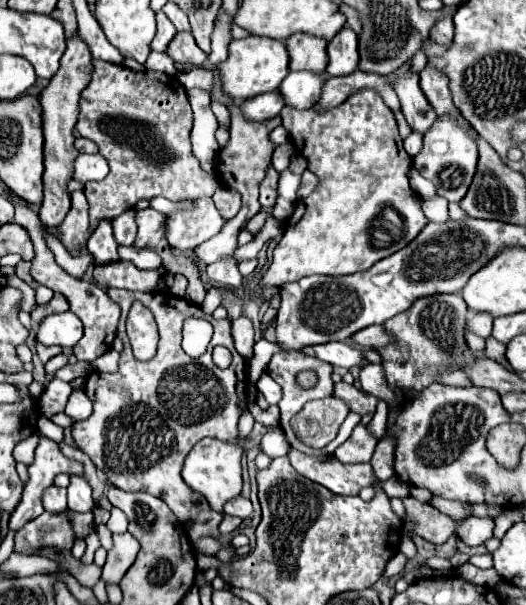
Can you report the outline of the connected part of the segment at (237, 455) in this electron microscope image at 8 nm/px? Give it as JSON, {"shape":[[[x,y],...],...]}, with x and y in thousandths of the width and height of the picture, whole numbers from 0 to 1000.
{"shape":[[[392,722],[365,739],[361,752],[354,755],[346,788],[361,808],[376,812],[380,818],[388,818],[395,825],[395,831],[407,845],[422,845],[426,831],[452,821],[460,812],[460,765],[456,765],[460,752],[464,752],[464,745],[456,736]]]}

